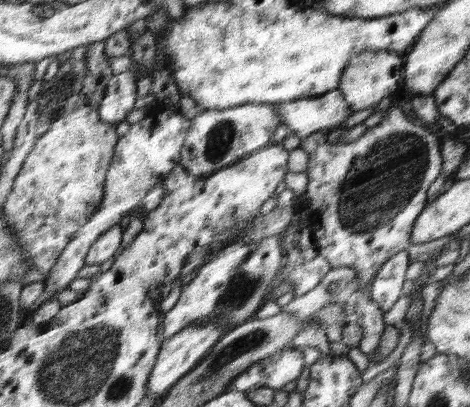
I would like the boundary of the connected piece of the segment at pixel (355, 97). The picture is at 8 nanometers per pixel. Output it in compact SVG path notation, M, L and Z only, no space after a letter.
M367 49L359 54L354 54L348 64L348 71L344 71L344 83L339 83L343 99L347 107L353 112L369 108L374 103L378 104L388 93L394 93L400 83L404 81L402 59L398 53L388 53L388 50Z

